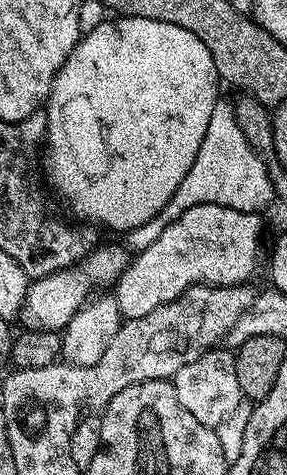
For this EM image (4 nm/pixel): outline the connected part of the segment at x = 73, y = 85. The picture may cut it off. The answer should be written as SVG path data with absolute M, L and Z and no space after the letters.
M120 16L106 18L94 30L83 33L76 49L66 58L66 62L58 70L48 91L46 115L48 130L46 133L46 155L42 160L42 168L48 171L47 183L52 183L51 191L68 200L68 208L77 221L88 226L109 228L112 232L126 234L154 218L170 198L174 198L174 190L182 186L182 178L190 174L190 166L194 166L194 158L198 158L198 149L202 146L202 138L206 138L206 126L210 126L210 114L214 114L216 101L221 99L222 81L214 66L214 58L210 58L210 50L206 50L206 42L198 38L198 34L190 34L190 30L182 30L182 26L174 26L170 22L158 22L154 18L141 16Z

